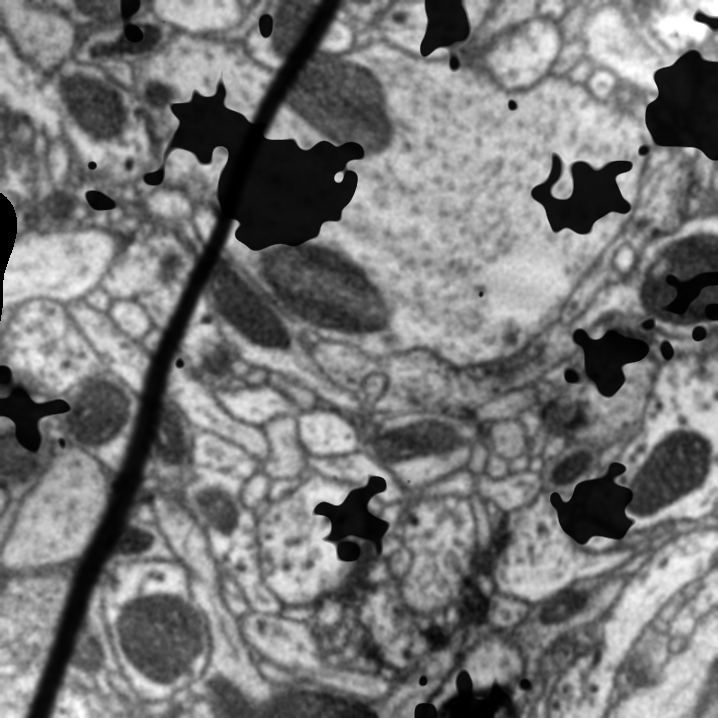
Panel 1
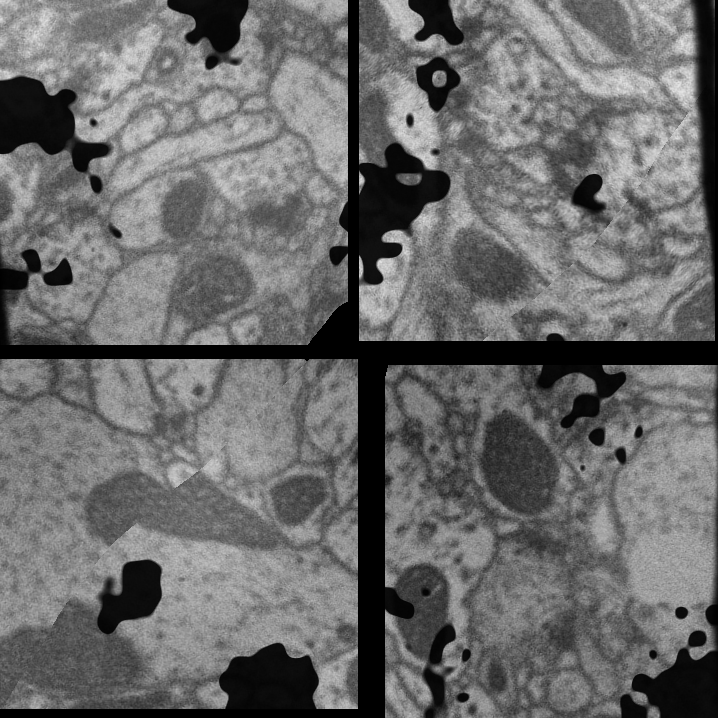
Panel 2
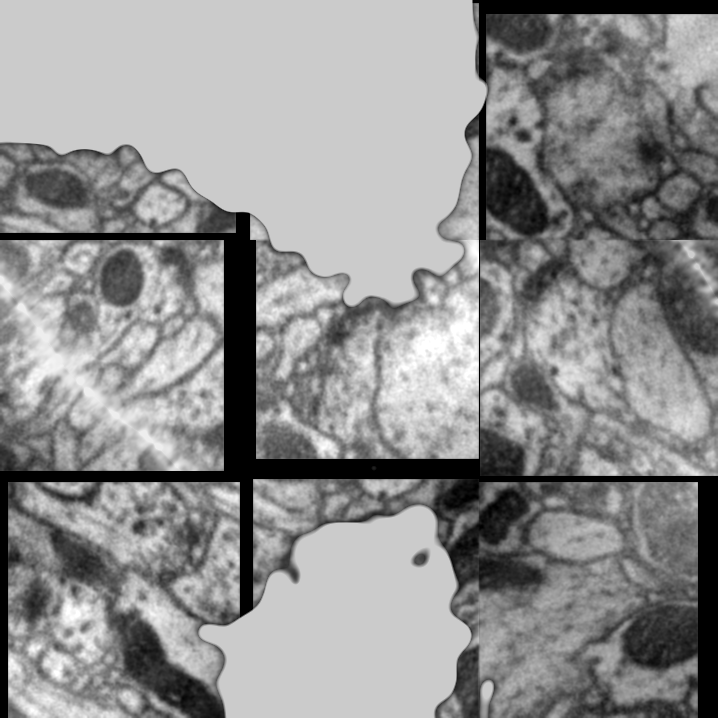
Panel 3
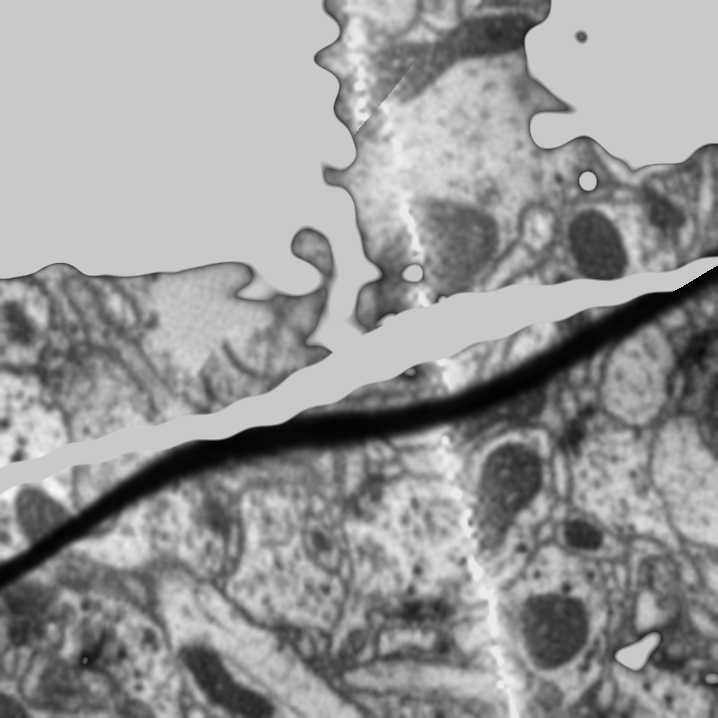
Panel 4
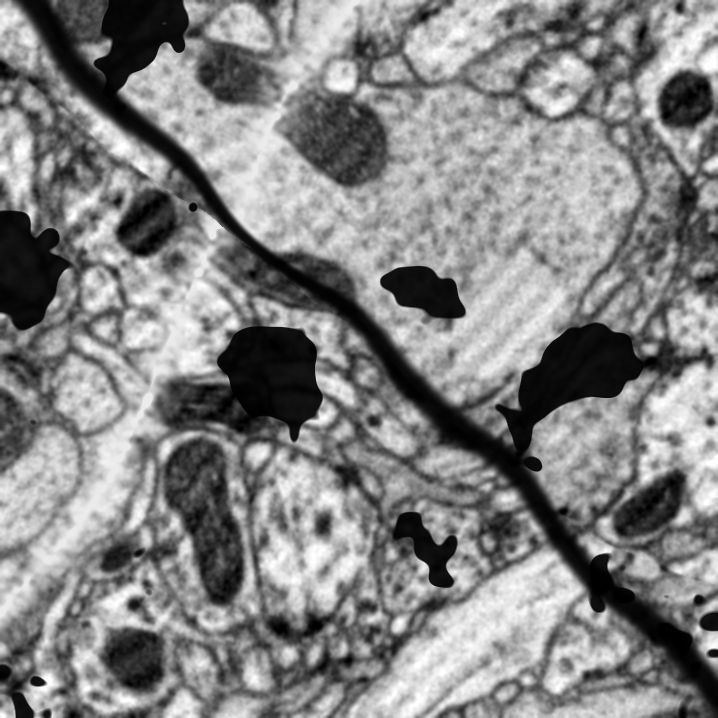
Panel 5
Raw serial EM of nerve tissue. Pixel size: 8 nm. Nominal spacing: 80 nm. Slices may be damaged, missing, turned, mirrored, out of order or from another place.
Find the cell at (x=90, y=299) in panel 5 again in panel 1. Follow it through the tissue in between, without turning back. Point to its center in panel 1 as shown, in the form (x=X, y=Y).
(x=129, y=318)

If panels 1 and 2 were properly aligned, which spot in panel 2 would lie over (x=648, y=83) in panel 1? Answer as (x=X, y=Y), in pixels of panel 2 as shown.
(x=704, y=383)

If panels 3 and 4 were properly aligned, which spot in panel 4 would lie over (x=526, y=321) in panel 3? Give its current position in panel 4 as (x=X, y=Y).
(x=564, y=476)

